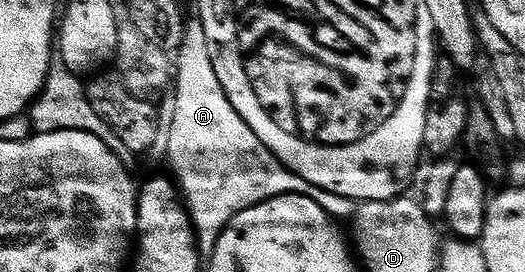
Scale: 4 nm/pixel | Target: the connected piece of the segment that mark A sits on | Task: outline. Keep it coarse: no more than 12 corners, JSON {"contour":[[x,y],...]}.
{"contour":[[184,21],[165,160],[200,255],[237,212],[352,199],[283,166],[237,115]]}

